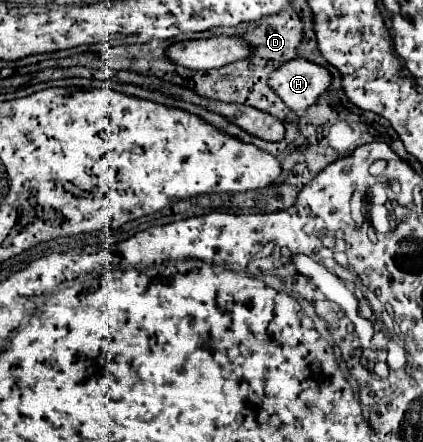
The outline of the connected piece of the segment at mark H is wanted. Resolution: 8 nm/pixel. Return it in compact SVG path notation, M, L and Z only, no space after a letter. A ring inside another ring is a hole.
M297 57L281 65L281 69L269 77L269 85L277 89L277 95L289 109L303 113L317 103L321 93L329 89L331 73L323 65Z

